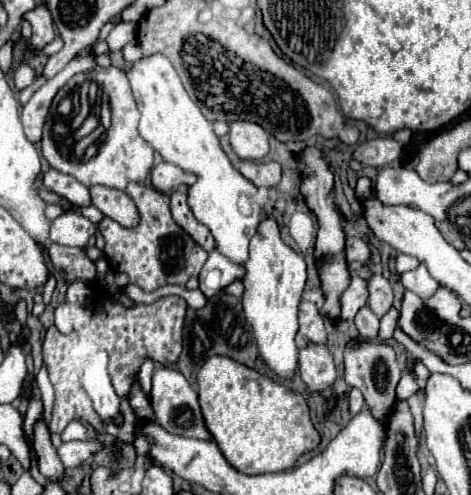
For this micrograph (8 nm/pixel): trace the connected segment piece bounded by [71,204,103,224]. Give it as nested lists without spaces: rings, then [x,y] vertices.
[[[71,204],[71,210],[77,212],[77,214],[81,214],[81,216],[85,216],[85,218],[91,220],[93,224],[99,224],[101,218],[103,218],[103,214],[101,214],[95,206],[75,206],[75,204]]]

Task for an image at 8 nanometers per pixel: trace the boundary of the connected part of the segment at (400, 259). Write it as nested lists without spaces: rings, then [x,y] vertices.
[[[397,254],[397,258],[395,258],[395,270],[399,274],[403,274],[407,270],[413,270],[417,264],[419,264],[419,260],[413,258],[413,256],[407,256],[407,254]]]

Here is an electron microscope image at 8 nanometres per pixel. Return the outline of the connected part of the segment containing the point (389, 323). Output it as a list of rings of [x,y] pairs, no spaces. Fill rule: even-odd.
[[[391,308],[383,318],[381,318],[381,330],[379,330],[379,340],[389,340],[397,328],[397,310]]]

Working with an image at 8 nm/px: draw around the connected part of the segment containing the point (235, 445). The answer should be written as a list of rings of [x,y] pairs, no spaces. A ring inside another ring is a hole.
[[[211,356],[201,366],[197,384],[205,424],[229,464],[239,472],[267,474],[289,470],[301,454],[321,444],[321,436],[309,418],[305,398],[253,368],[227,356]]]

